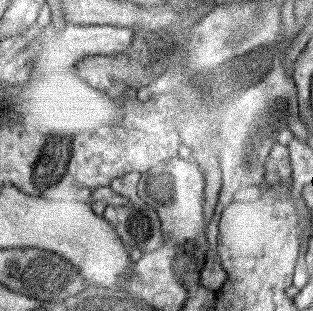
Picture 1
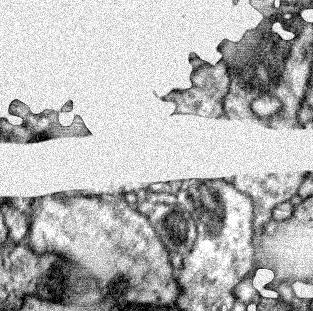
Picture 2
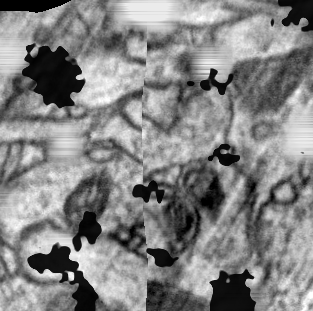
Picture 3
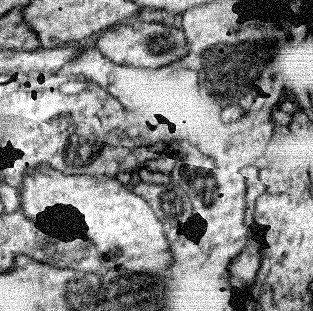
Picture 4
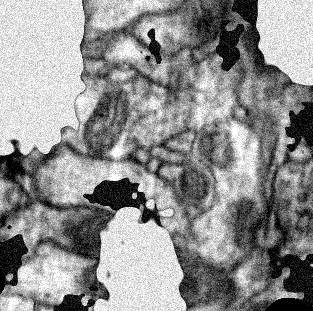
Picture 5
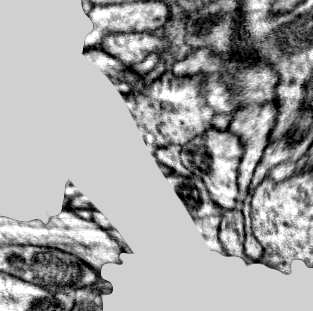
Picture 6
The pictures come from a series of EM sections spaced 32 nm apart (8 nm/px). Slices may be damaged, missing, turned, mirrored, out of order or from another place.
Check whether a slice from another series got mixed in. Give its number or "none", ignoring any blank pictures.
none

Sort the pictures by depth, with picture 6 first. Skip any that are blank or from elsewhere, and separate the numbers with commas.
6, 1, 5, 3, 4, 2

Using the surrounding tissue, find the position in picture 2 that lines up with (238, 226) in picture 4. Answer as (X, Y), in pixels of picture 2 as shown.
(242, 249)

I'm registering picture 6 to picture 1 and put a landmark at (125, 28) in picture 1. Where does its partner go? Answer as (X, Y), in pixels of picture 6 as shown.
(159, 3)

